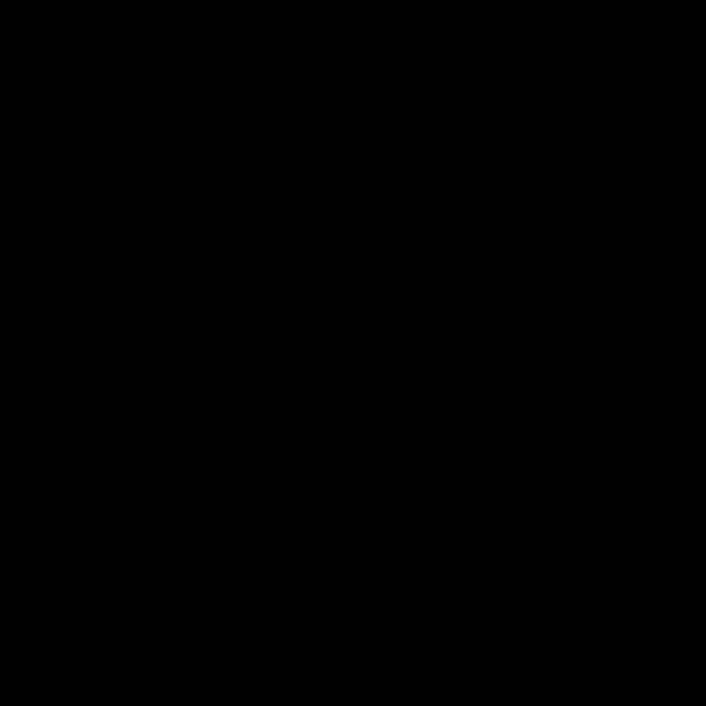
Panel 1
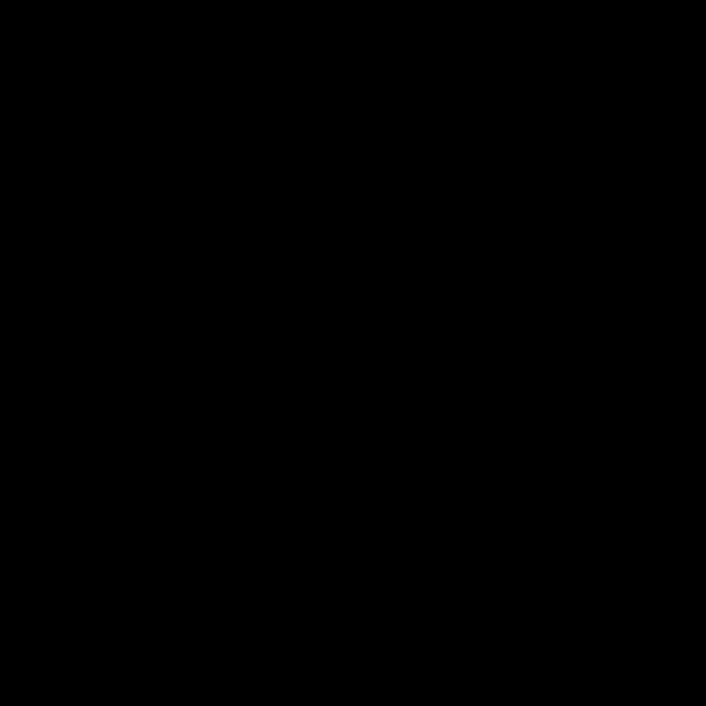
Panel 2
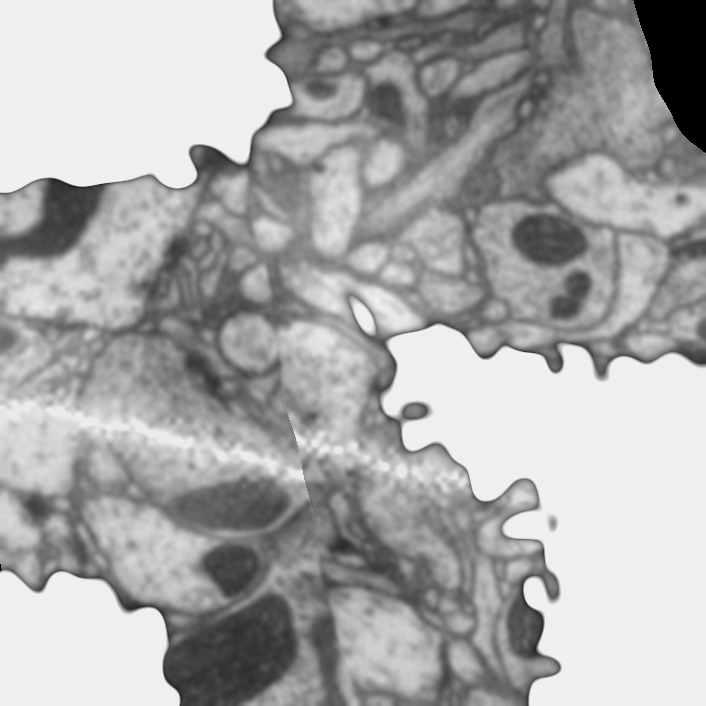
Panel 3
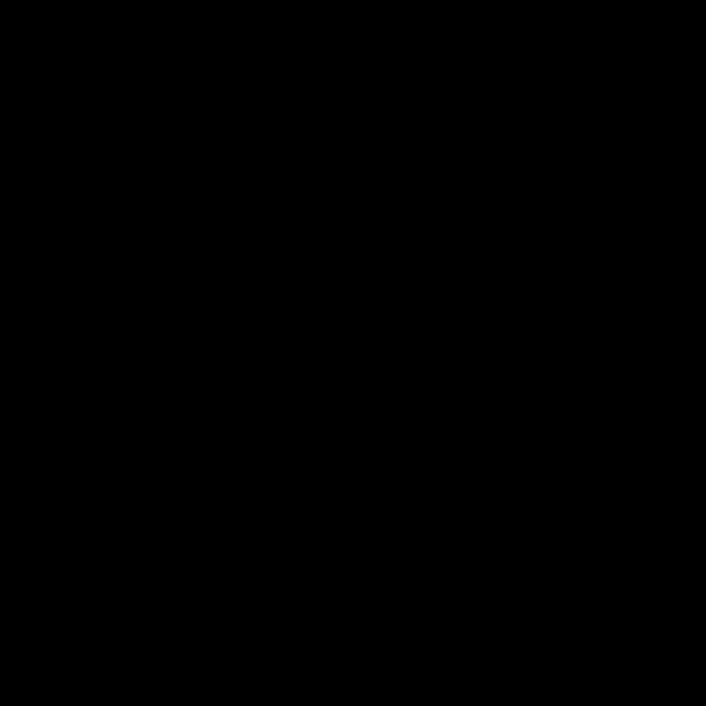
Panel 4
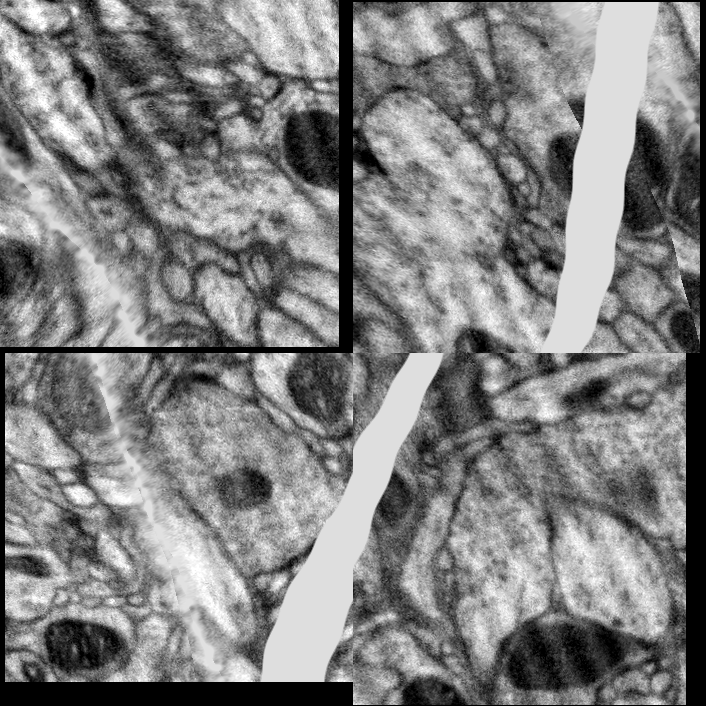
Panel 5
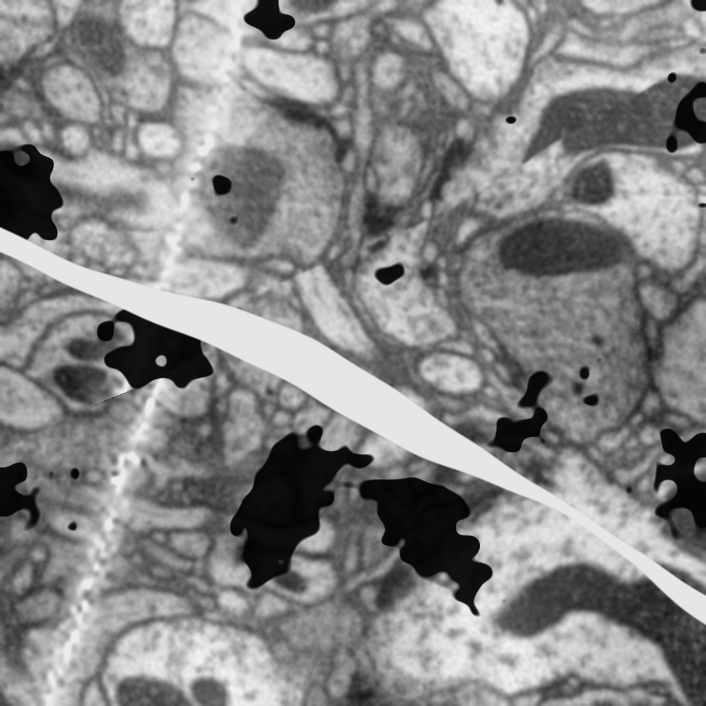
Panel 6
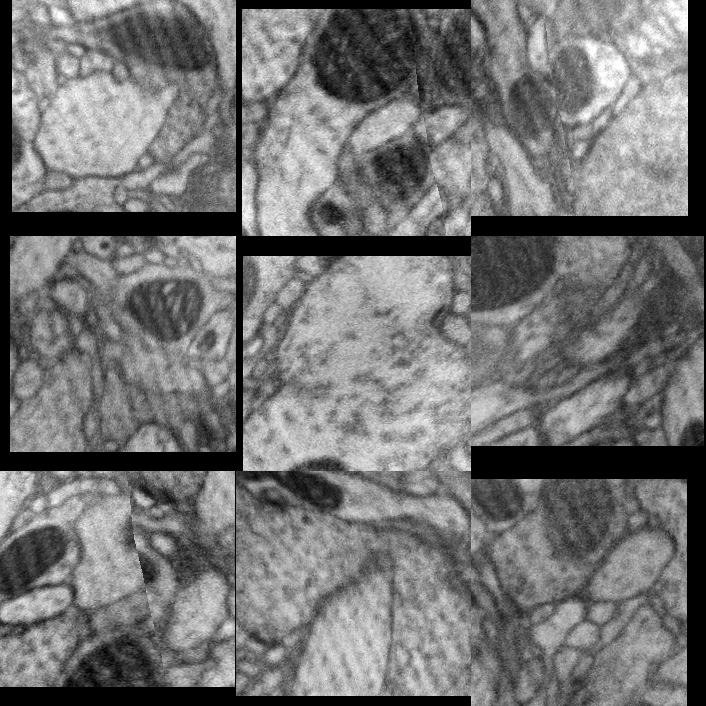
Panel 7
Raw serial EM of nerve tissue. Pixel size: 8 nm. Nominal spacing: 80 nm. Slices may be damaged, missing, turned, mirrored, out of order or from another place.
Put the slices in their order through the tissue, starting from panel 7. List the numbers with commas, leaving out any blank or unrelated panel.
7, 5, 6, 3

